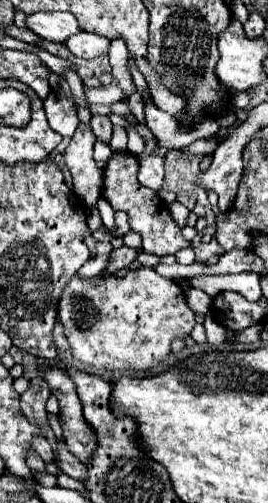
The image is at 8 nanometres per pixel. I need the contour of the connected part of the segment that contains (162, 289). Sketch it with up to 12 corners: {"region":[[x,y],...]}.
{"region":[[151,267],[75,275],[57,301],[85,367],[145,371],[195,313]]}

